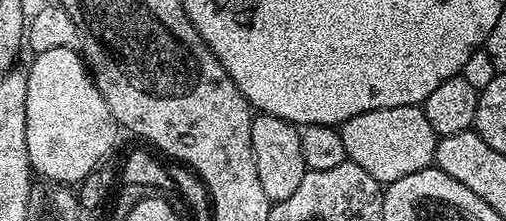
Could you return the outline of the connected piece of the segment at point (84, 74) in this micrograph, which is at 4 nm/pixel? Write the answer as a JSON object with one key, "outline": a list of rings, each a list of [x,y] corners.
{"outline":[[[75,47],[45,49],[45,53],[32,58],[31,67],[26,68],[27,92],[25,93],[25,141],[36,176],[52,183],[78,185],[94,167],[108,158],[115,143],[117,124],[105,105],[105,97],[97,89],[94,78],[80,52]]]}

